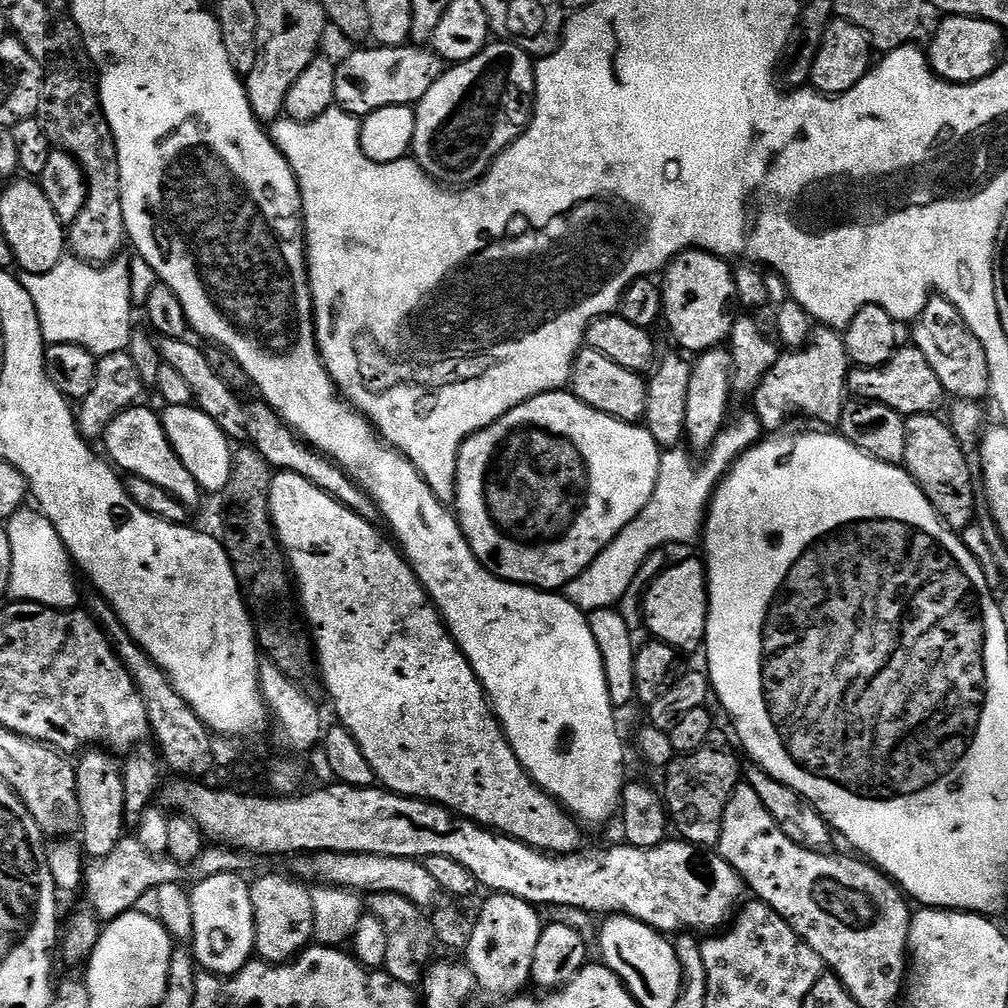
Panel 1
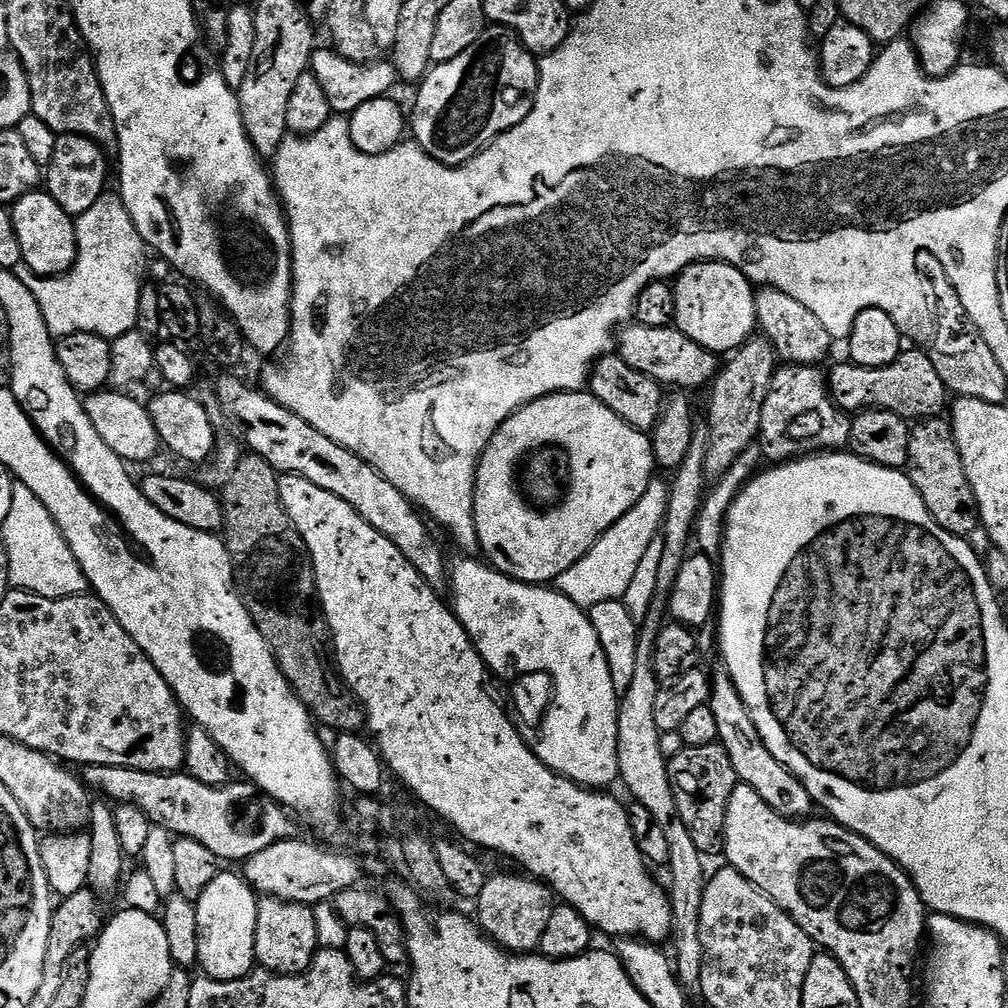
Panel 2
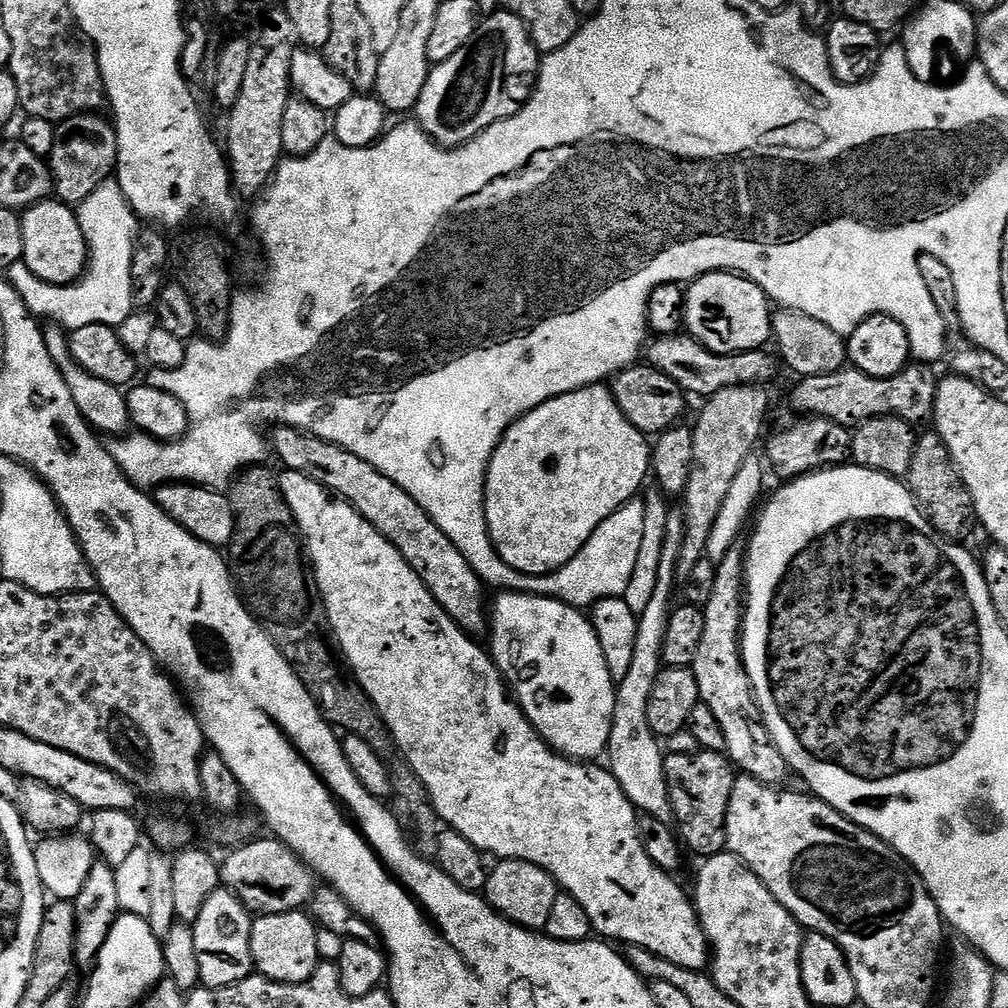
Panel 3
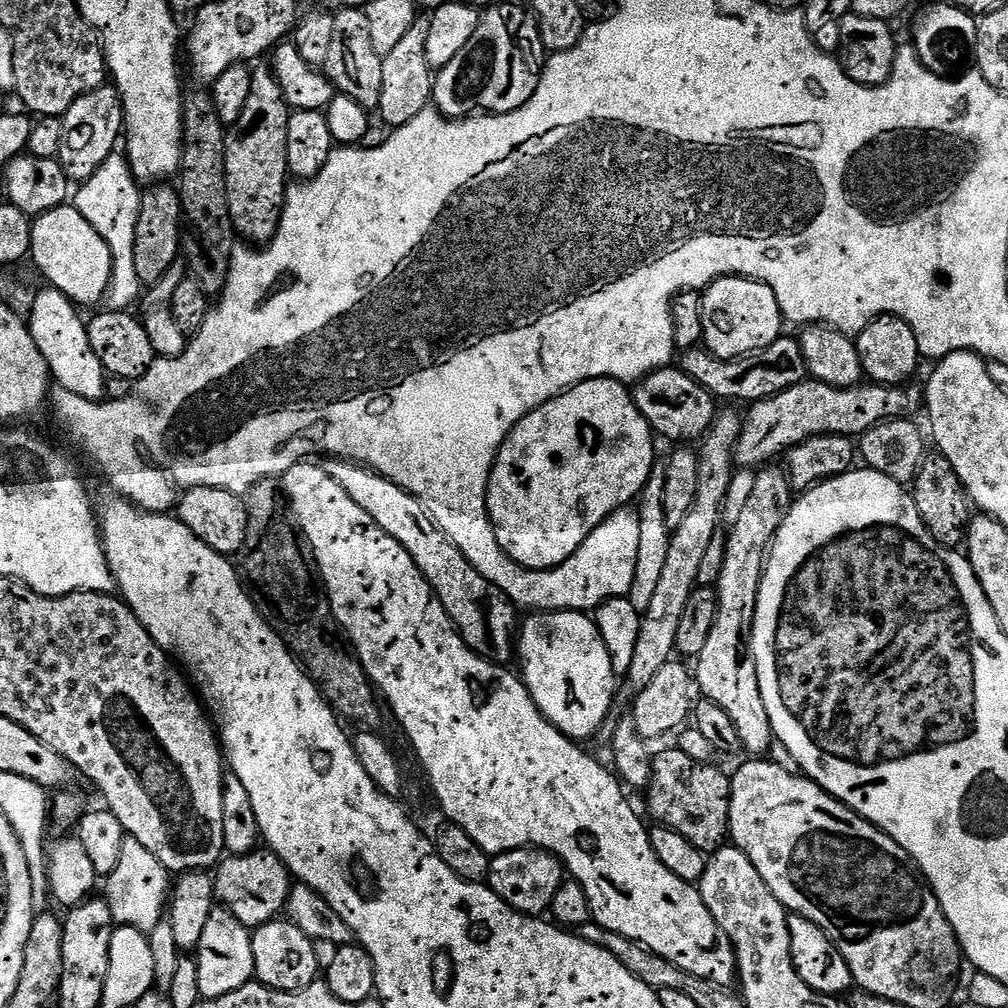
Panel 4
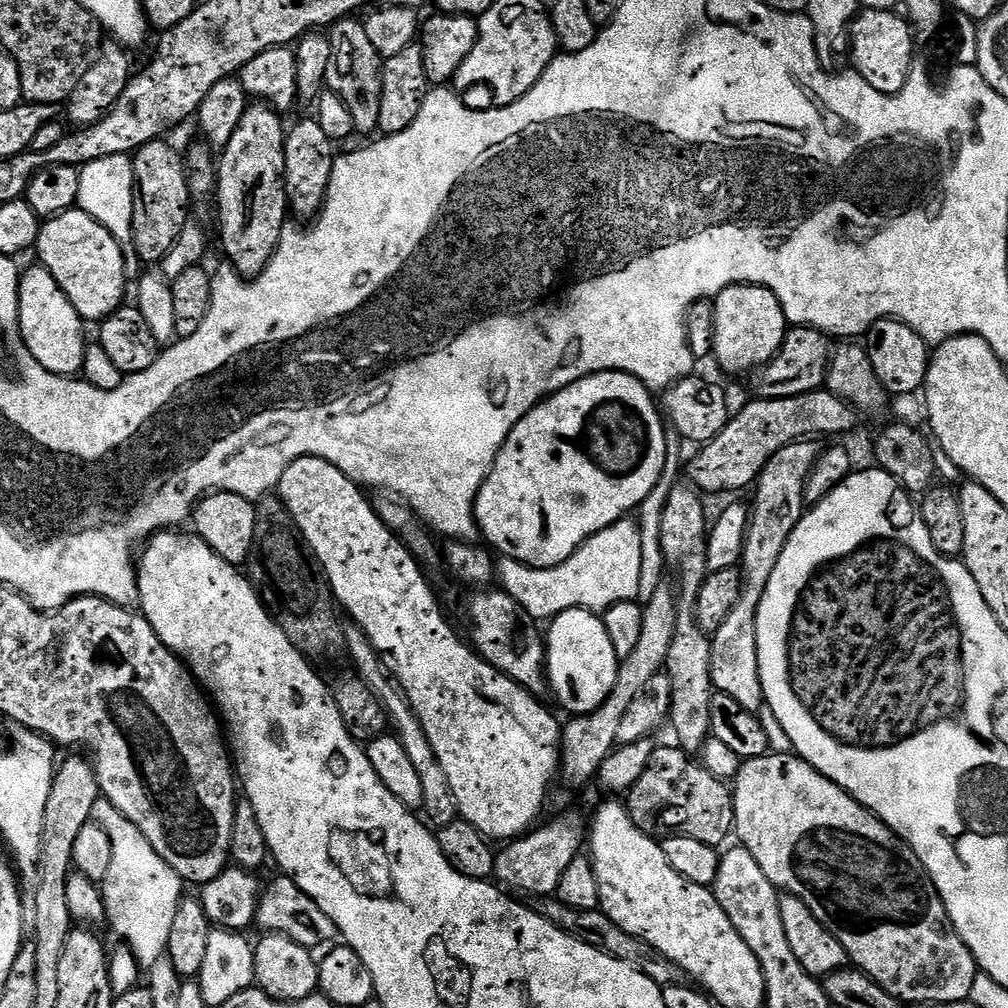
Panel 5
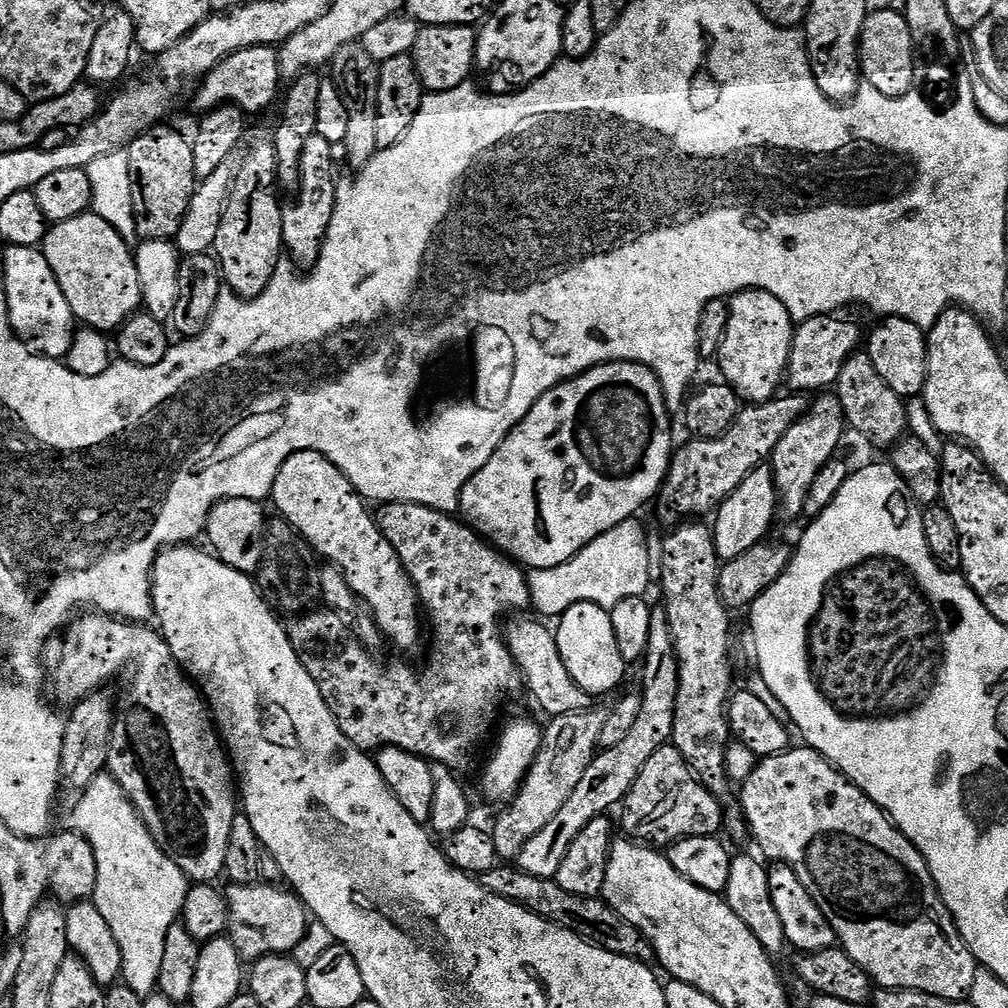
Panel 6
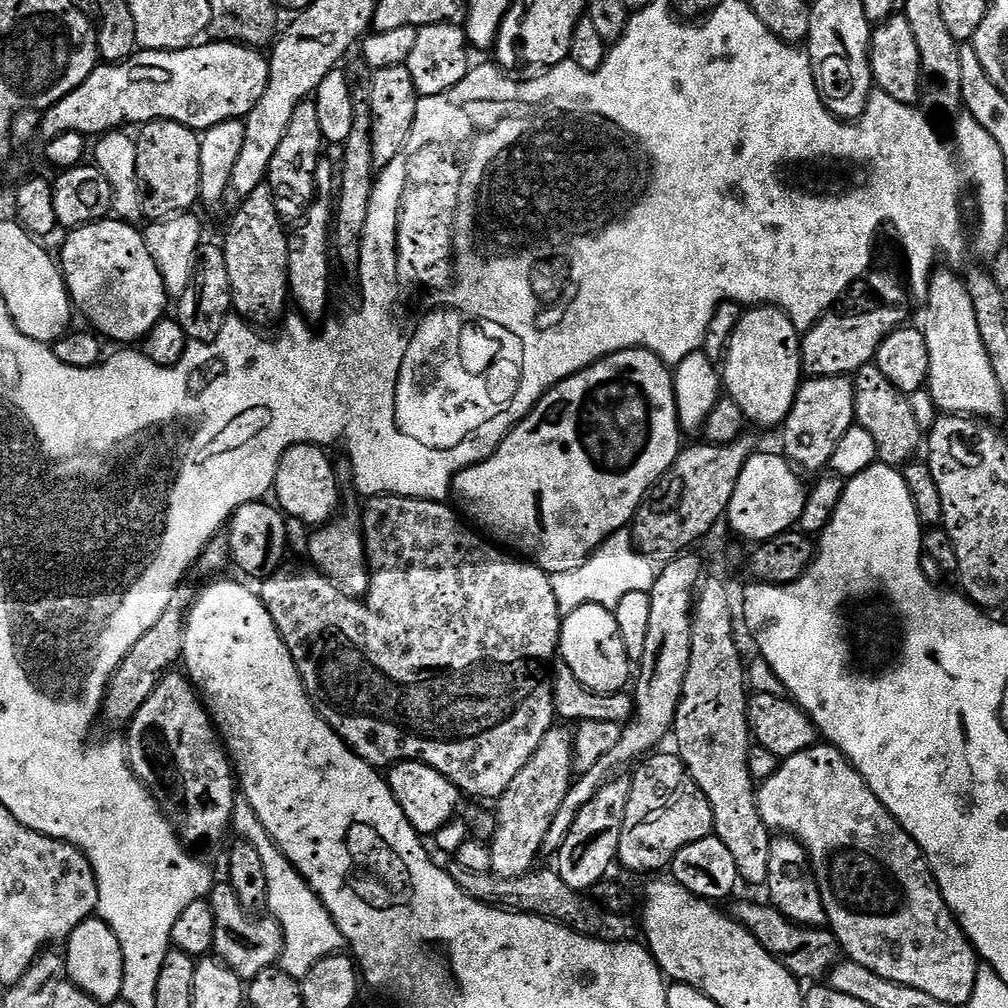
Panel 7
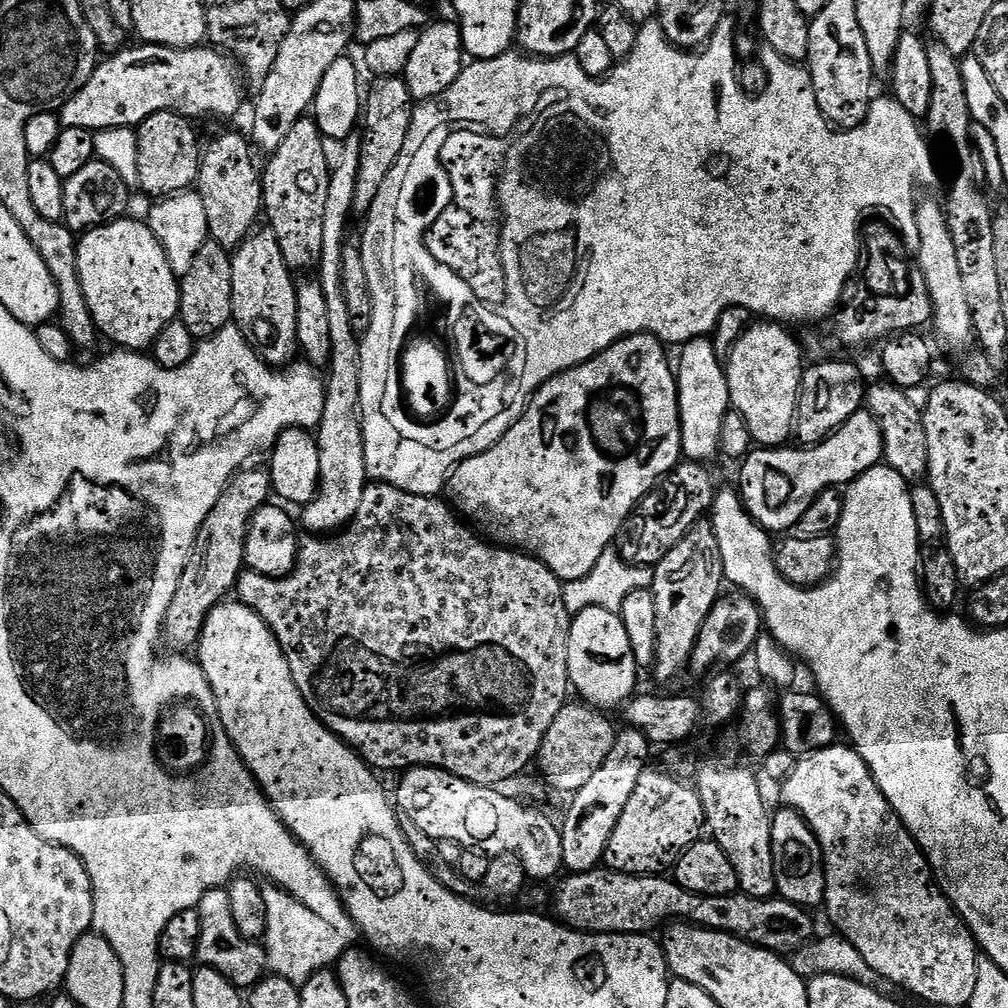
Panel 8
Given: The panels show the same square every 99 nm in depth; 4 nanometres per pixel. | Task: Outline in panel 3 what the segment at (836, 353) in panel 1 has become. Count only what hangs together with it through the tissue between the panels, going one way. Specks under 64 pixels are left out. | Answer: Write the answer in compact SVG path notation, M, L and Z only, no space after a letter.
M814 416L811 418L796 418L800 420L796 420L793 424L788 424L785 426L781 432L776 432L773 434L772 437L769 435L767 437L768 440L768 460L766 456L766 464L767 467L770 469L771 475L772 472L774 475L780 479L780 482L787 482L789 480L797 480L798 478L802 478L803 476L809 476L811 472L823 472L825 468L839 468L841 466L847 465L849 461L852 459L852 432L849 429L846 429L841 426L838 422L834 422L833 420L824 420L820 416Z

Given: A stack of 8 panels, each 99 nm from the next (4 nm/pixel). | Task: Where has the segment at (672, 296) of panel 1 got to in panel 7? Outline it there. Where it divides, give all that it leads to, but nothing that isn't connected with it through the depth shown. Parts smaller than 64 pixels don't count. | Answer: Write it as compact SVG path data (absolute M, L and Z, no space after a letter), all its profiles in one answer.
M752 306L741 315L728 343L728 353L722 361L722 384L726 389L727 399L742 406L742 414L749 425L757 424L760 428L779 429L790 414L802 383L801 337L801 329L796 328L794 322L790 322L790 318L781 308Z

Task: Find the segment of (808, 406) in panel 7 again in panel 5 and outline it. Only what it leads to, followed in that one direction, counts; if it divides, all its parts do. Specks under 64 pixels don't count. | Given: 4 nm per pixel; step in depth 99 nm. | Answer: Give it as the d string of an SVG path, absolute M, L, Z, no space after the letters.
M815 439L795 440L790 446L782 446L770 462L760 471L754 485L756 501L750 504L748 529L744 535L744 549L740 551L738 571L742 577L740 597L726 614L722 626L711 633L712 653L710 654L710 674L715 691L726 694L738 702L748 712L759 713L765 707L764 691L760 681L758 666L758 606L762 602L762 594L766 594L766 586L770 582L770 574L774 574L774 566L778 566L778 558L782 558L782 550L786 550L786 542L790 534L804 517L804 487L806 478L822 451Z

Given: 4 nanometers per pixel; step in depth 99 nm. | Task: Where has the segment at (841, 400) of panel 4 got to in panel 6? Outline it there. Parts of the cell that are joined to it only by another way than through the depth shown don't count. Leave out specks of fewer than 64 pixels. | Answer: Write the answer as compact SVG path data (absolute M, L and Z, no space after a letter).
M804 394L777 395L774 400L767 400L765 404L748 404L741 407L734 426L726 434L722 434L717 440L689 439L689 444L684 444L675 449L672 462L668 466L668 474L664 478L664 484L660 487L658 499L655 501L656 516L667 526L676 526L689 518L704 518L704 515L715 513L727 496L734 494L742 482L754 469L761 467L765 462L771 461L772 452L782 442L782 434L794 426L804 417L810 403L809 397Z

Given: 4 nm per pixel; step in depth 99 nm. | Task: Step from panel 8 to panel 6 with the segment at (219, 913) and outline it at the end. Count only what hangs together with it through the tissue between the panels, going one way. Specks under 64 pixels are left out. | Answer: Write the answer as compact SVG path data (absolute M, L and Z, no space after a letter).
M267 882L229 883L227 887L226 895L230 913L227 935L238 950L241 960L255 962L261 960L263 956L295 953L298 942L302 942L310 927L308 907L300 901L295 892L285 890L283 887L275 888Z

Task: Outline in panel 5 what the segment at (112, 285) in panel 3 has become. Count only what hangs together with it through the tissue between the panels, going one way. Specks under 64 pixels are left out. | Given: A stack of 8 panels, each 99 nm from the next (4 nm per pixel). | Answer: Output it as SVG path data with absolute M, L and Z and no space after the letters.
M115 156L114 158L98 158L94 162L83 165L79 169L80 181L78 182L78 198L76 203L81 212L90 214L122 247L124 268L129 274L141 271L142 265L135 248L128 246L132 242L132 219L134 218L134 170L132 169L132 156Z

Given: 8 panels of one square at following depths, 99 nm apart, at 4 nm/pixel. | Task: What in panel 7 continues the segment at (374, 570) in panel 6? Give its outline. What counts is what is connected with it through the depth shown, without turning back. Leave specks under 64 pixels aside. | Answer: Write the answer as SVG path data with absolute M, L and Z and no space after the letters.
M296 444L286 450L286 454L282 454L274 485L274 497L277 500L275 503L293 521L296 519L304 524L312 524L311 526L323 526L337 515L341 507L340 484L336 481L336 472L324 452L327 451L315 444Z

